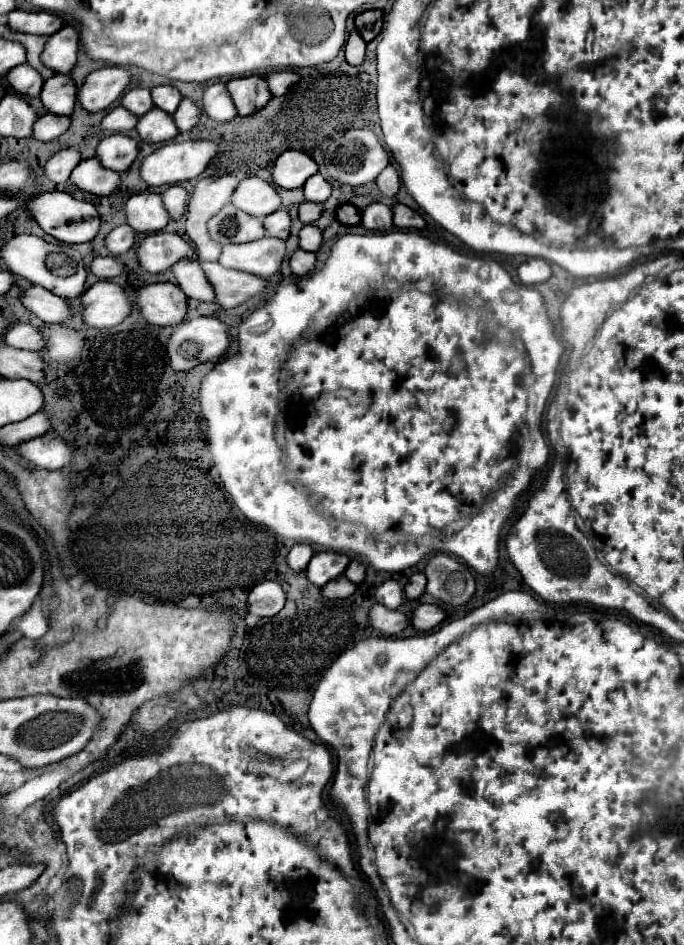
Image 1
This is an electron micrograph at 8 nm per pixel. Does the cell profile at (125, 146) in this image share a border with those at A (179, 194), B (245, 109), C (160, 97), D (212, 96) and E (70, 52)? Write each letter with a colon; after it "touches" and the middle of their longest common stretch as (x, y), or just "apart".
A: apart
B: apart
C: apart
D: apart
E: apart

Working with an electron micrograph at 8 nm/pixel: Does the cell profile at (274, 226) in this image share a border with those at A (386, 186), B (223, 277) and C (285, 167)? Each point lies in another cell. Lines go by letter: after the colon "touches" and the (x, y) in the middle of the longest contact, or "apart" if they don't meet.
A: apart
B: apart
C: apart

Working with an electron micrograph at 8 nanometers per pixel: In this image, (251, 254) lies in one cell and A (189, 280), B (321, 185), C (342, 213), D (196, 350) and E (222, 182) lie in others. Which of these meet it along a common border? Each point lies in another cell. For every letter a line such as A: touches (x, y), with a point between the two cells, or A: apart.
A: apart
B: apart
C: apart
D: apart
E: touches (219, 254)

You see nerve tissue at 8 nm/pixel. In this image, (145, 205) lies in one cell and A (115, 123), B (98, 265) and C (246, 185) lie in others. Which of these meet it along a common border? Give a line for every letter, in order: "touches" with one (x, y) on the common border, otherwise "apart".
A: apart
B: apart
C: apart

